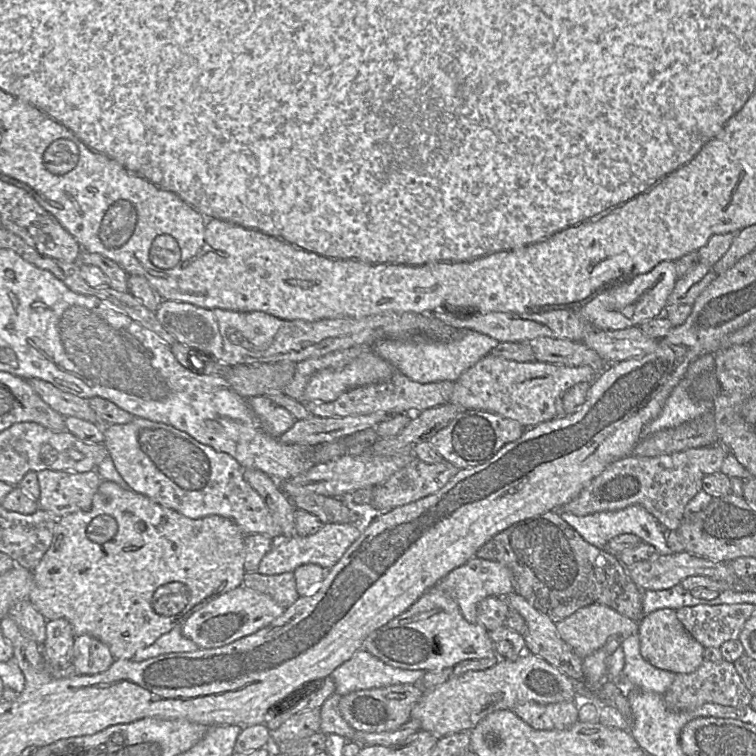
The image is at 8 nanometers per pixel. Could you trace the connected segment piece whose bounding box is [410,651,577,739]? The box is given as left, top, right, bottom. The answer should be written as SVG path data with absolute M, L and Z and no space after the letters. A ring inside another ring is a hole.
M525 651L515 659L500 659L486 670L452 676L425 691L411 710L410 717L419 721L421 730L440 739L457 732L470 731L488 714L497 710L512 710L517 704L552 704L576 700L577 695L569 677L543 658Z

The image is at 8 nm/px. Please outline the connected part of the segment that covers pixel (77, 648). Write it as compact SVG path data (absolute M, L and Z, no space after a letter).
M91 635L76 636L73 646L72 667L79 675L105 672L115 658L108 646Z

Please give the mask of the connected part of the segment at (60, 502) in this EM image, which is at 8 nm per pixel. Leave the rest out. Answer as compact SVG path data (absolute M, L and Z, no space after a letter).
M42 470L37 472L37 477L39 509L57 519L89 510L102 482L95 470L84 473Z

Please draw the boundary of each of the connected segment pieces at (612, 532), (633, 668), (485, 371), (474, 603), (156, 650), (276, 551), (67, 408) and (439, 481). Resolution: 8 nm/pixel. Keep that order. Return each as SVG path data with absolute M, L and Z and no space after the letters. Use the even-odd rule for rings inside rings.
M639 504L628 506L618 511L597 512L586 516L561 511L560 517L575 529L589 544L601 550L606 550L608 542L621 534L634 534L642 541L654 546L660 555L673 554L666 543L663 527L658 520Z
M638 634L625 638L620 646L625 655L622 681L630 687L664 695L677 674L658 669L642 657Z
M488 354L462 373L457 381L455 381L449 403L460 406L467 411L477 409L498 414L504 418L519 422L525 428L530 428L544 421L559 417L560 400L563 394L578 383L591 383L598 374L599 371L596 368L588 365L565 366L538 361L515 362Z
M476 557L448 573L440 581L440 587L457 602L469 623L477 623L477 607L483 599L489 596L504 598L514 591L511 571L505 565Z
M174 627L169 633L159 637L152 645L137 650L132 660L141 662L169 653L186 653L198 650L198 646L185 637L180 627Z
M327 523L313 535L292 536L275 541L272 549L262 558L257 573L262 575L278 575L294 572L305 564L316 564L328 571L344 555L347 549L359 538L362 528L352 524Z
M31 378L27 381L42 400L62 416L75 417L101 425L97 414L89 405L88 399L64 392L39 378Z
M415 458L386 481L375 486L370 507L375 513L397 508L420 500L442 489L457 473L458 469L449 462L427 464Z

